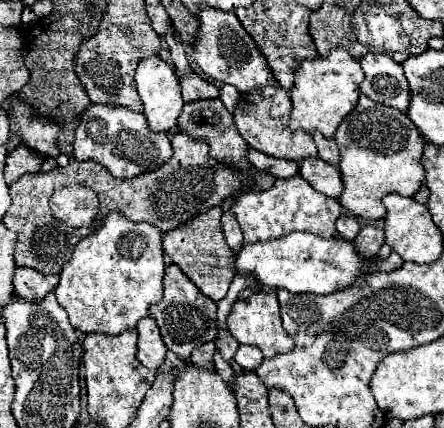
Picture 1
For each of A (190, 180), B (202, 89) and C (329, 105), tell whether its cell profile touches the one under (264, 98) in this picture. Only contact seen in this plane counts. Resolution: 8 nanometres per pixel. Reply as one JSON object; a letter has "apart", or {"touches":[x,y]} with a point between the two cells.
{"A":"apart","B":"apart","C":{"touches":[289,118]}}

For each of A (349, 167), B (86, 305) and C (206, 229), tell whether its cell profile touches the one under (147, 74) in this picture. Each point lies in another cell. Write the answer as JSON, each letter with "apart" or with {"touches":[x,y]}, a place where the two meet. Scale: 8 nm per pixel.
{"A":"apart","B":"apart","C":"apart"}

